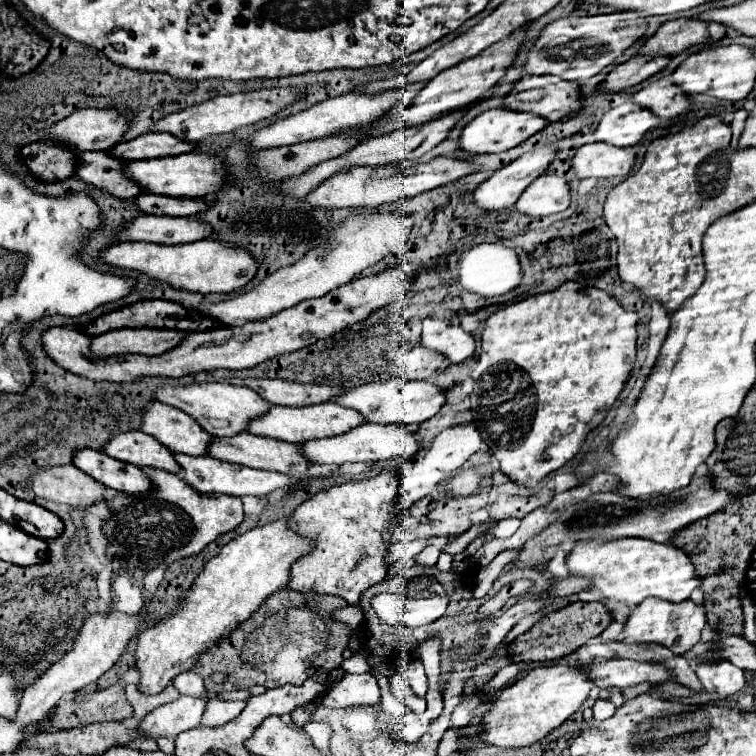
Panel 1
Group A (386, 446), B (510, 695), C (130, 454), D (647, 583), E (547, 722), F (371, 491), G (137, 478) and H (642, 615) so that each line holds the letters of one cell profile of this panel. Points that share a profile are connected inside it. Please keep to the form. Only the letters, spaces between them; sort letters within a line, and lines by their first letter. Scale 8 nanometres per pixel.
A
B E
C
D
F
G
H

